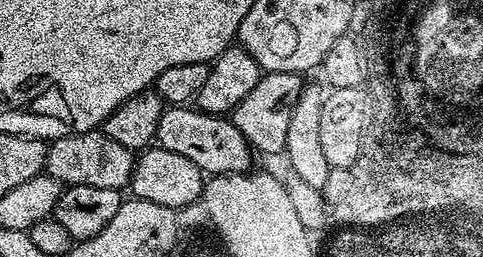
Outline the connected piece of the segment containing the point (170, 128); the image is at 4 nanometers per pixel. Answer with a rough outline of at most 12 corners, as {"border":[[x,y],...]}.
{"border":[[166,107],[156,143],[214,177],[245,174],[254,149],[232,119]]}

